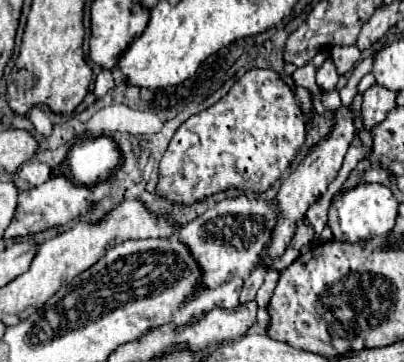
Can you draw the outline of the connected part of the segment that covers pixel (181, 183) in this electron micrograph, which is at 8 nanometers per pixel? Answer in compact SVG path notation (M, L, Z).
M250 69L226 97L180 125L162 161L158 193L190 205L212 193L236 187L266 191L294 161L304 143L304 115L294 93L272 69Z

